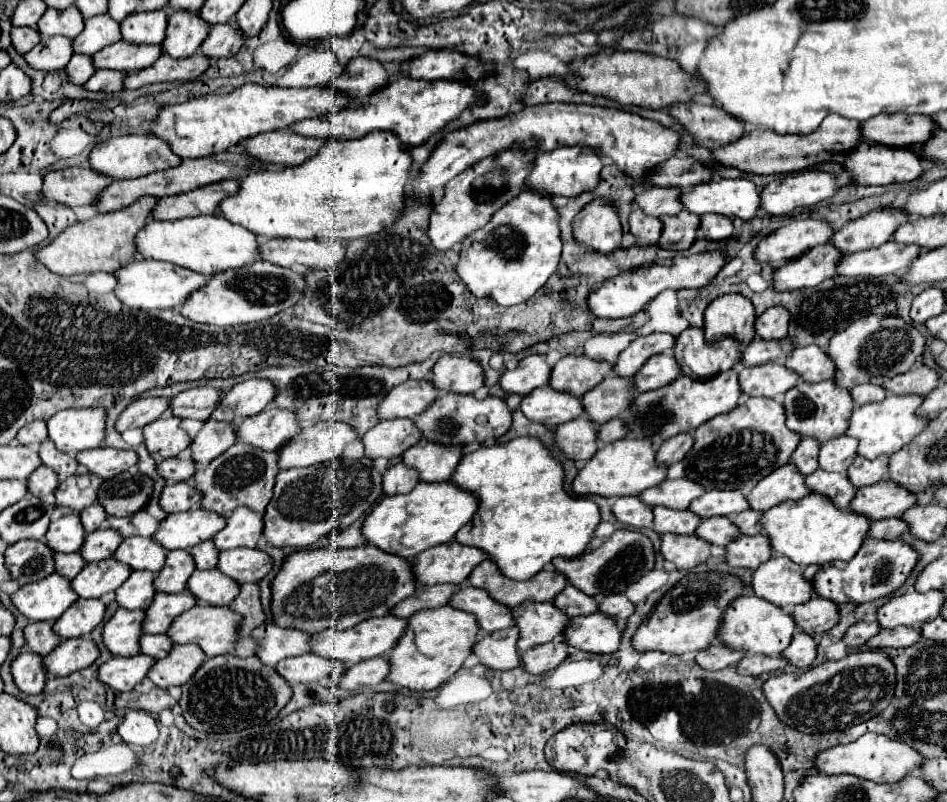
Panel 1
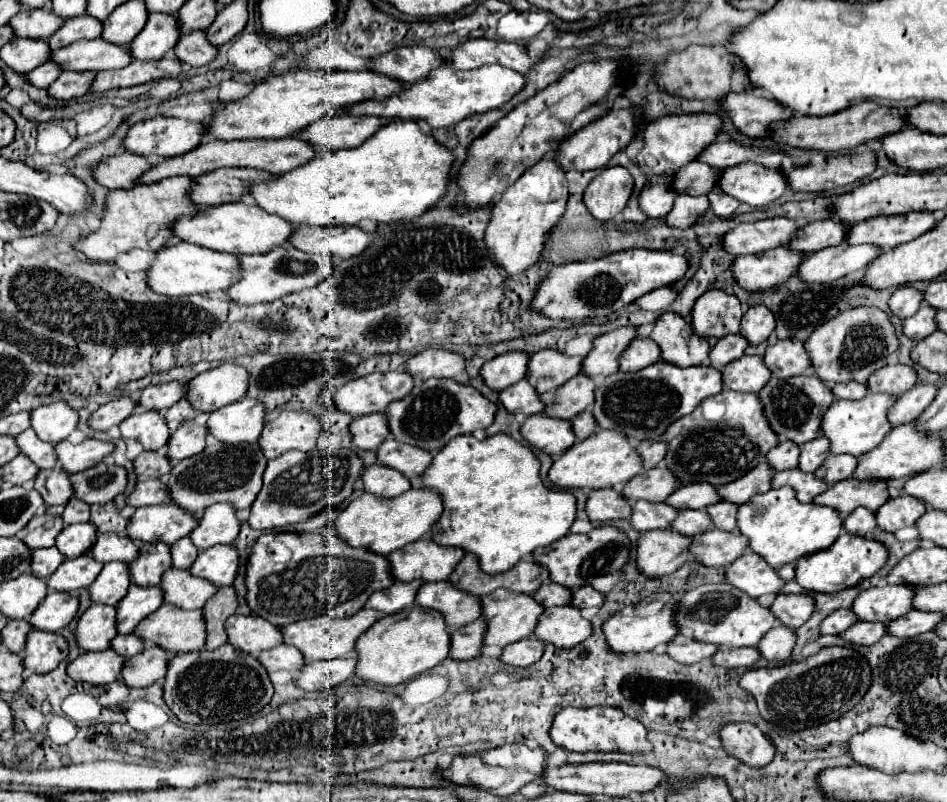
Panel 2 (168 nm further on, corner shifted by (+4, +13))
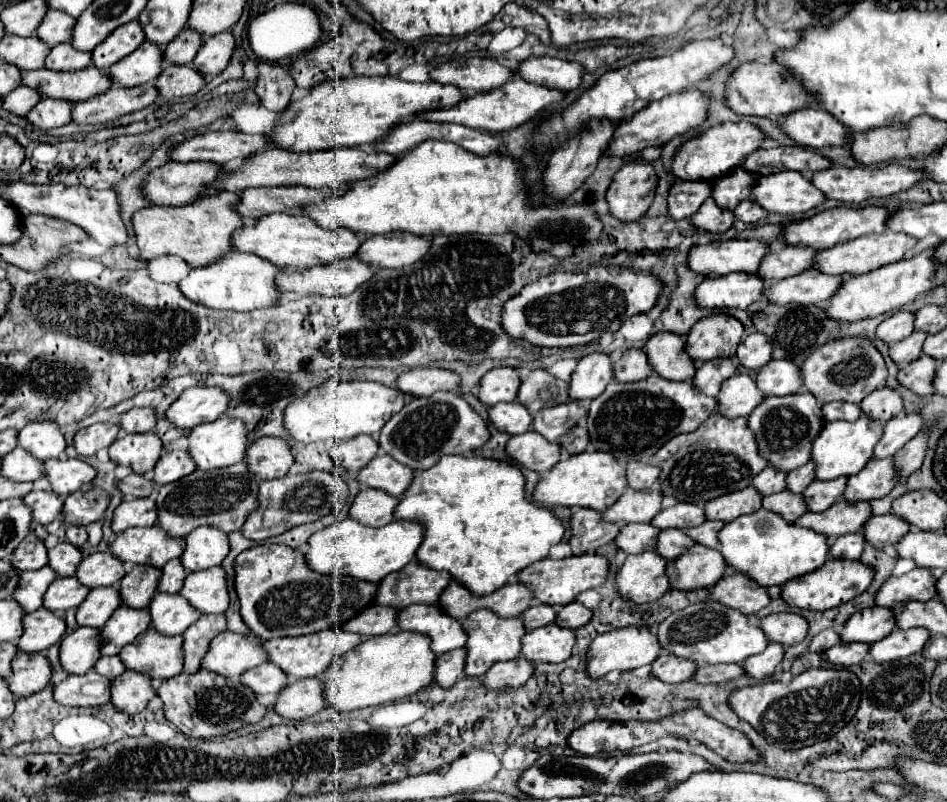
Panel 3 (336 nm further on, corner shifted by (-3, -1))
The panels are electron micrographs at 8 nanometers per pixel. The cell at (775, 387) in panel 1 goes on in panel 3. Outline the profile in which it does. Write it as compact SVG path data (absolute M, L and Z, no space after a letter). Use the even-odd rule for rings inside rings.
M737 373L731 379L723 381L723 387L717 395L719 411L727 417L751 415L751 411L765 399L751 375Z

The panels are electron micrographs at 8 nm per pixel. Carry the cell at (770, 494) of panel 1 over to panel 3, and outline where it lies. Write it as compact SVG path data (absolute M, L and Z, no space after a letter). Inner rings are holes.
M747 487L743 491L735 491L731 495L723 495L705 503L705 515L711 521L729 523L741 515L755 513L757 509L761 509L761 501L763 495L755 487Z

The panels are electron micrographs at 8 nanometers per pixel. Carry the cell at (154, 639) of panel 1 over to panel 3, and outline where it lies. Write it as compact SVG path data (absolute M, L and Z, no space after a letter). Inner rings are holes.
M101 657L99 663L95 665L95 671L99 671L101 675L105 675L107 679L115 679L125 671L125 665L121 661L121 657Z

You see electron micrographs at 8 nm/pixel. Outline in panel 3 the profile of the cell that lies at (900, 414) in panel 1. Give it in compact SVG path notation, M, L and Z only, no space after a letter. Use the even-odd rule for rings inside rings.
M859 417L857 421L831 421L825 423L821 435L813 443L813 461L817 463L817 479L831 481L841 475L855 475L859 473L869 459L873 457L873 449L883 435L883 423L871 417Z

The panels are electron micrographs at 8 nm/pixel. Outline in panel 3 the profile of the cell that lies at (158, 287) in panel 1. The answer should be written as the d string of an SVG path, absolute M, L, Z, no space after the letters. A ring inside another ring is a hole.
M232 249L228 254L209 263L205 267L191 269L185 279L179 281L179 289L183 295L195 303L201 303L211 309L231 309L231 311L251 311L275 305L279 299L279 291L275 287L277 267L259 259L257 255L241 255Z

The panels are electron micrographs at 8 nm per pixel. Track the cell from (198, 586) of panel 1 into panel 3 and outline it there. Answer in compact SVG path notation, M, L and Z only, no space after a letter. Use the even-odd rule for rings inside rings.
M157 593L149 605L149 613L153 627L163 635L181 635L201 617L179 593Z

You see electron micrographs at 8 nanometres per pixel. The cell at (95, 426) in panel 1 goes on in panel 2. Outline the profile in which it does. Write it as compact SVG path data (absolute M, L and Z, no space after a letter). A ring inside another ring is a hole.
M62 401L48 403L30 413L30 423L42 441L60 443L76 429L78 413Z

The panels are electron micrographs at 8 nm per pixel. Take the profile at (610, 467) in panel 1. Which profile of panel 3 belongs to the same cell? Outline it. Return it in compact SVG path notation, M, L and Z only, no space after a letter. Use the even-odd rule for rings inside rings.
M583 451L565 461L559 461L547 477L543 477L533 497L541 503L563 505L563 507L589 507L597 511L605 511L611 507L627 489L627 471L619 465L619 461L605 451Z

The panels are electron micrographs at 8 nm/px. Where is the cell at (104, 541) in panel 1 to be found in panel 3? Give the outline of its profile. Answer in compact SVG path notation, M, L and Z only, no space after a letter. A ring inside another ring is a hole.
M67 541L57 543L53 549L49 549L49 567L53 567L59 577L73 577L81 561L83 551Z

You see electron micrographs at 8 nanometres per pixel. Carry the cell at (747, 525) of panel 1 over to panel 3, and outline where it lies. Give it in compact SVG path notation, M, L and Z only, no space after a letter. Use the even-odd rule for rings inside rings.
M705 521L705 523L699 525L699 527L687 529L687 535L691 535L697 543L701 543L701 545L705 545L705 547L717 549L717 547L719 547L717 533L719 533L721 529L723 529L723 523L719 523L719 521Z

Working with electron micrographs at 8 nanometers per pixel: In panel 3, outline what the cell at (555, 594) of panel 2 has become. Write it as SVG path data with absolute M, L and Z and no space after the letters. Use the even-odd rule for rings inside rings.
M535 603L533 607L529 607L521 619L525 623L527 629L537 629L537 627L545 627L549 623L555 621L555 615L557 611L551 607L551 605L545 605L545 603Z

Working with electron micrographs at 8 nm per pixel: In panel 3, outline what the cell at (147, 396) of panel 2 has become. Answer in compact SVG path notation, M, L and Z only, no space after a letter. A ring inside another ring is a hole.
M139 407L119 417L121 433L145 433L153 431L157 423L157 411L153 407Z

